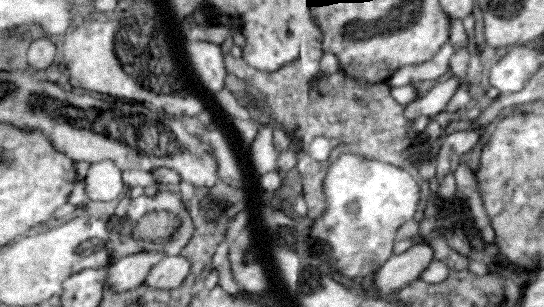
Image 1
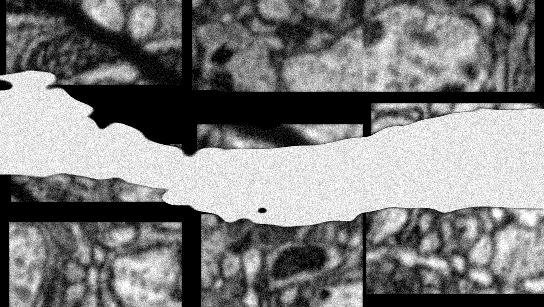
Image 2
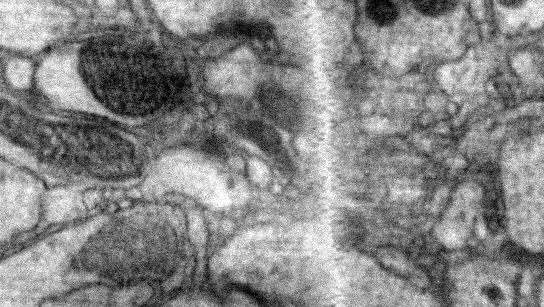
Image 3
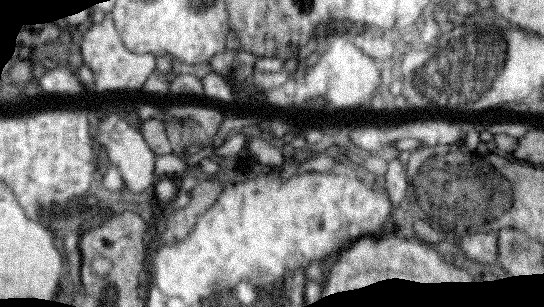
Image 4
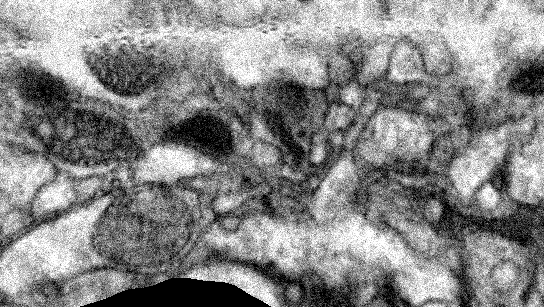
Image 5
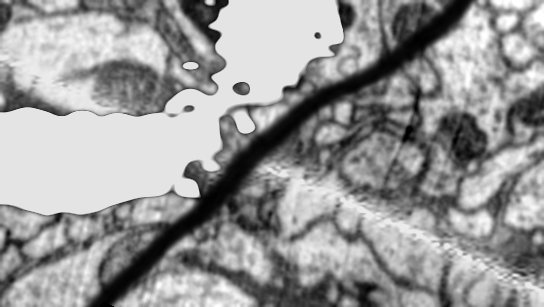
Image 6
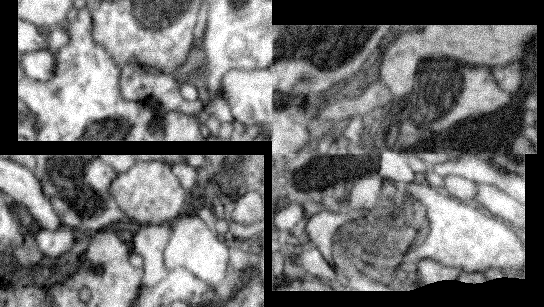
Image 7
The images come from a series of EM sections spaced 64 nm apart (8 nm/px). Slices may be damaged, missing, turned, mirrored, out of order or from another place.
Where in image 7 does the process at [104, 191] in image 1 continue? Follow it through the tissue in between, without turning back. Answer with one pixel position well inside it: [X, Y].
[500, 205]

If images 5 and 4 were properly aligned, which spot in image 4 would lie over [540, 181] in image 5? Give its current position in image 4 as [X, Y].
[59, 172]

